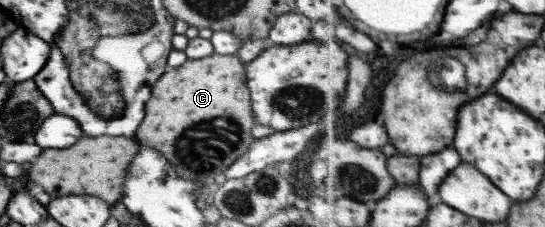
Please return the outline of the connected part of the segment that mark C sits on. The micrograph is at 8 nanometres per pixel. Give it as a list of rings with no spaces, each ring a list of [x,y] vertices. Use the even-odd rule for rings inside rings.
[[[205,56],[199,60],[187,60],[183,66],[171,68],[155,84],[153,94],[145,102],[145,116],[137,128],[135,138],[149,148],[161,152],[170,170],[183,180],[205,180],[224,172],[227,166],[241,156],[249,142],[249,130],[253,126],[253,116],[249,108],[249,92],[245,88],[243,64],[235,56]]]

